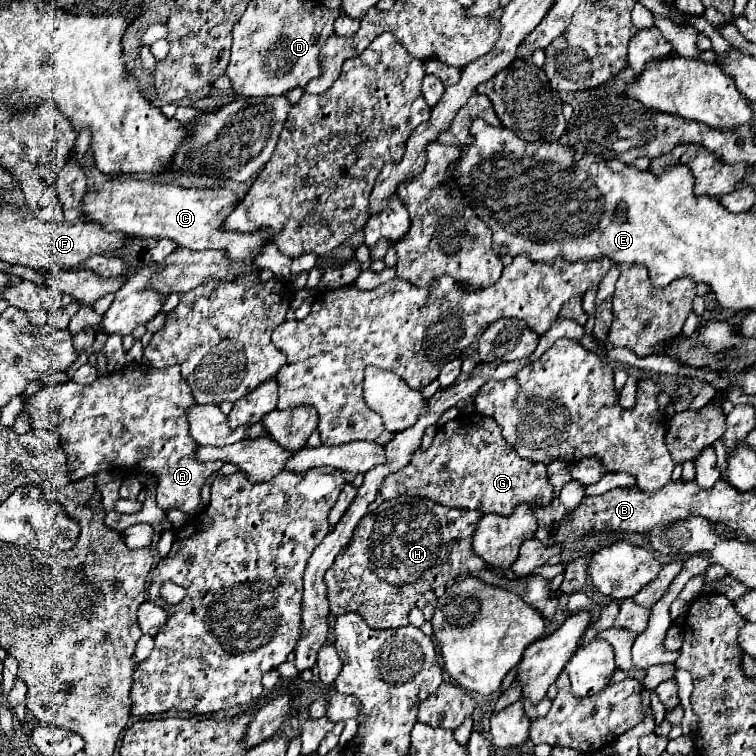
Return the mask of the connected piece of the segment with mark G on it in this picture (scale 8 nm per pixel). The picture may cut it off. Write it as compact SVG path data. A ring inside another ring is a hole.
M478 411L460 413L440 427L432 445L414 451L412 461L398 473L386 477L380 487L384 499L394 499L398 495L426 497L446 507L480 509L506 517L514 513L514 505L522 501L534 507L550 505L554 497L552 491L546 465L520 459L514 447L504 441L500 425Z

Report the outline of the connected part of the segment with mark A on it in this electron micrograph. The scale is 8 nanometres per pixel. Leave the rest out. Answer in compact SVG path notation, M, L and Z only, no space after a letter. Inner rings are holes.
M138 365L134 369L120 369L108 373L106 377L96 379L90 385L78 385L74 381L60 383L54 387L44 387L36 395L24 399L24 409L30 417L32 429L50 429L60 435L62 449L68 455L68 475L78 481L88 475L96 475L100 471L112 473L154 473L158 475L158 507L180 509L184 513L192 513L200 503L200 491L208 477L216 473L224 463L210 461L200 463L194 457L194 439L188 433L188 419L184 415L186 409L194 405L194 397L190 387L180 375L178 365L170 365L164 369L154 369L148 365Z

